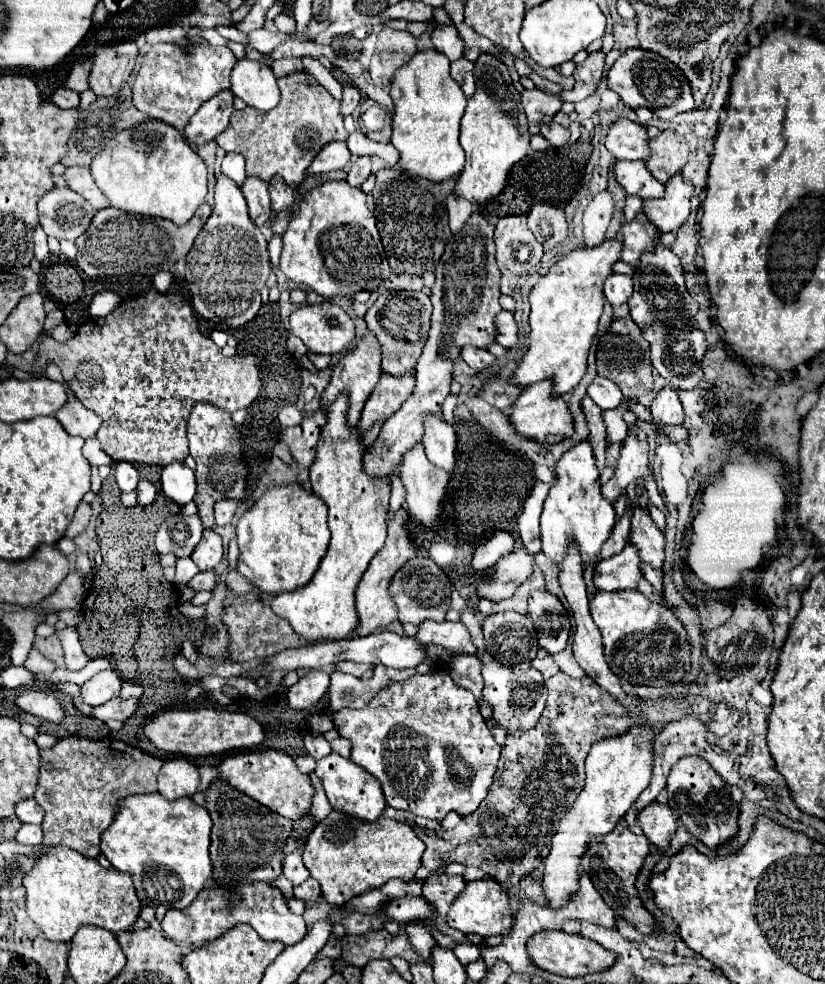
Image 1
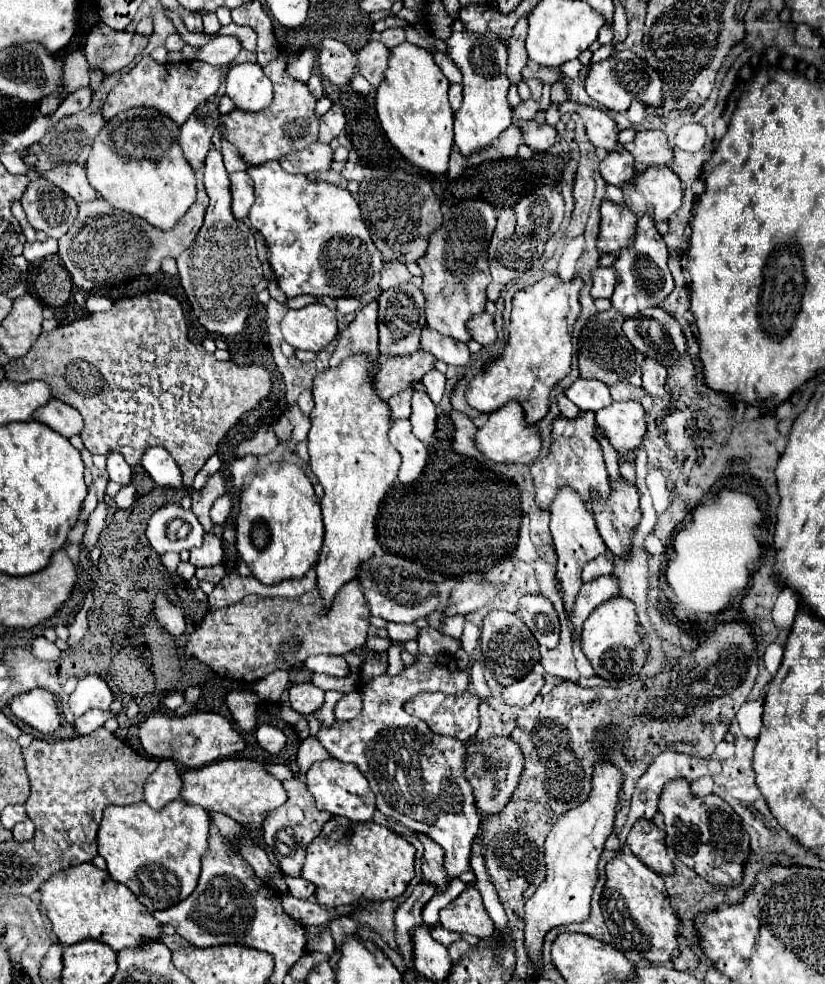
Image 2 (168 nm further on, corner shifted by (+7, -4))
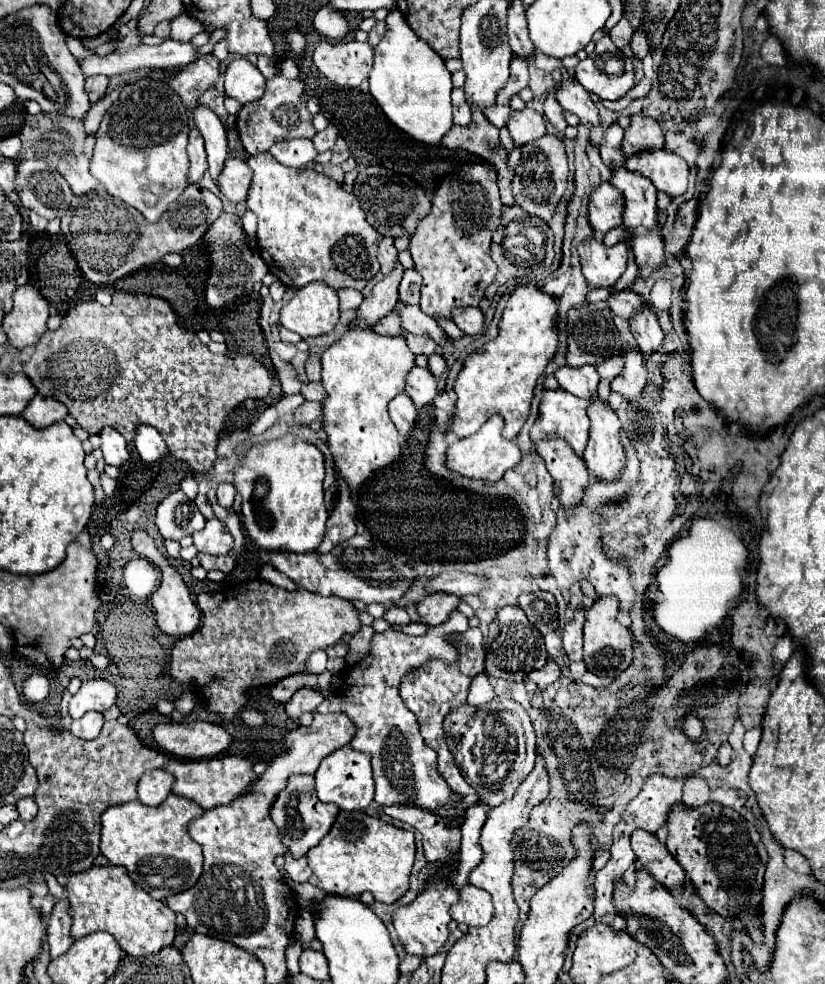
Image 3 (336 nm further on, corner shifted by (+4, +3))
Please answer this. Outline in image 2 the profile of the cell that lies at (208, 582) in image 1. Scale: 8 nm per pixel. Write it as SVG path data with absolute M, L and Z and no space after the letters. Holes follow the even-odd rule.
M222 564L218 566L210 566L210 568L198 568L196 570L196 578L198 580L204 580L204 582L212 582L212 584L218 584L226 574L226 568Z

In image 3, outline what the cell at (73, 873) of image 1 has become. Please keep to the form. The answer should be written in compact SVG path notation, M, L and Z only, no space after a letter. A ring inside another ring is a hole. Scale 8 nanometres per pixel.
M93 865L87 871L71 875L63 887L69 899L69 915L73 919L73 939L81 939L95 931L107 931L115 937L119 947L133 957L157 953L175 939L175 913L163 901L151 899L147 891L129 879L127 869L119 865Z

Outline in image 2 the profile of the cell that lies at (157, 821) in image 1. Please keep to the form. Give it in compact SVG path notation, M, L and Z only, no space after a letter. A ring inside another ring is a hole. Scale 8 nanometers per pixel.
M180 798L162 810L152 810L146 802L108 806L98 828L98 854L106 860L112 880L128 886L150 912L156 912L182 902L196 888L208 830L208 812Z

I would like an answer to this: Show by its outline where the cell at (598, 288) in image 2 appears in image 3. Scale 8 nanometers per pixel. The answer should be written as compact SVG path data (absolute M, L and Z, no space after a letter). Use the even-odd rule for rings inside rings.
M589 239L578 246L583 275L591 287L613 287L625 271L627 247L621 243L603 247L599 239Z

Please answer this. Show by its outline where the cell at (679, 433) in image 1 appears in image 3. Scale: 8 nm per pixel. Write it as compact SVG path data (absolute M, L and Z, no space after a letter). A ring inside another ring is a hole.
M611 357L611 359L603 361L603 365L597 365L595 369L597 369L597 373L599 373L601 379L613 381L613 377L619 375L619 371L623 371L623 365L625 365L625 363L623 363L621 357Z

